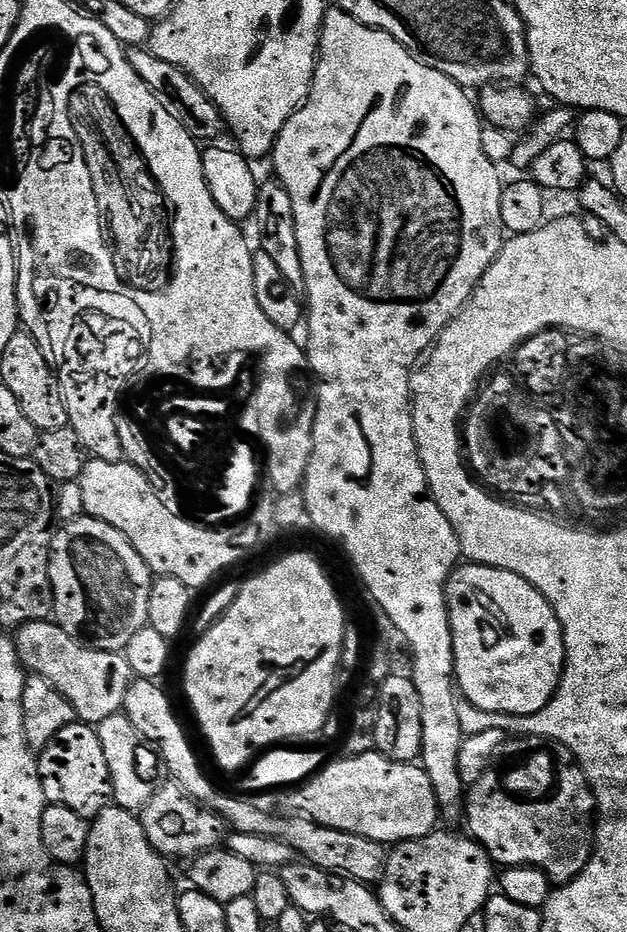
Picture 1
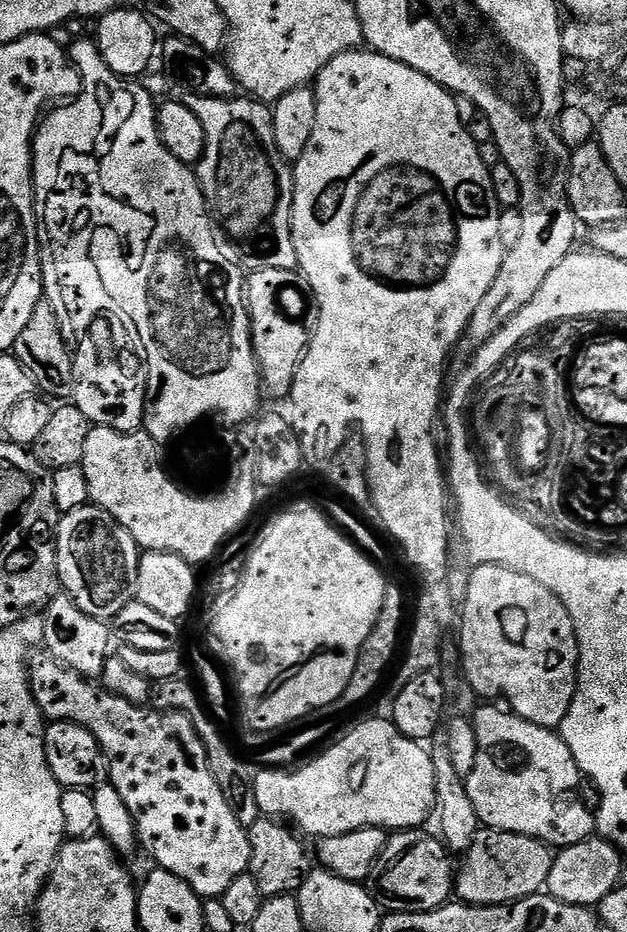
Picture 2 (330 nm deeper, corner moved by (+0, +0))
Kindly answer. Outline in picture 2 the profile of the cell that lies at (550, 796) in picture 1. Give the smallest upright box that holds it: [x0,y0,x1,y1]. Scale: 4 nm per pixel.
[466,707,596,850]

